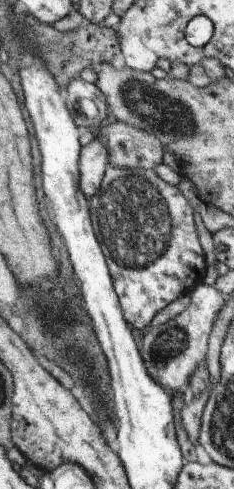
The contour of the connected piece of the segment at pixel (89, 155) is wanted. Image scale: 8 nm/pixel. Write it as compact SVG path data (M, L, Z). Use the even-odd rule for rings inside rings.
M96 134L91 142L82 147L80 155L80 188L90 200L97 195L111 164L109 152Z

